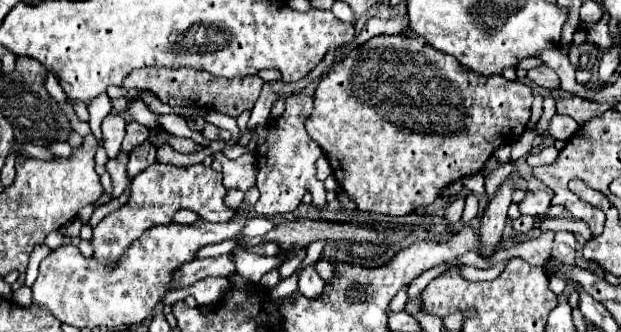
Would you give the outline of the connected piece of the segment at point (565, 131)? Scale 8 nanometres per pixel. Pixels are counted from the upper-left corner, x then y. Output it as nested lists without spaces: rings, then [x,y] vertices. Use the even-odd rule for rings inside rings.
[[[556,114],[552,120],[550,120],[550,126],[548,126],[548,134],[556,140],[570,140],[572,134],[576,134],[576,130],[580,128],[580,124],[570,118],[570,116],[562,116],[562,114]]]

